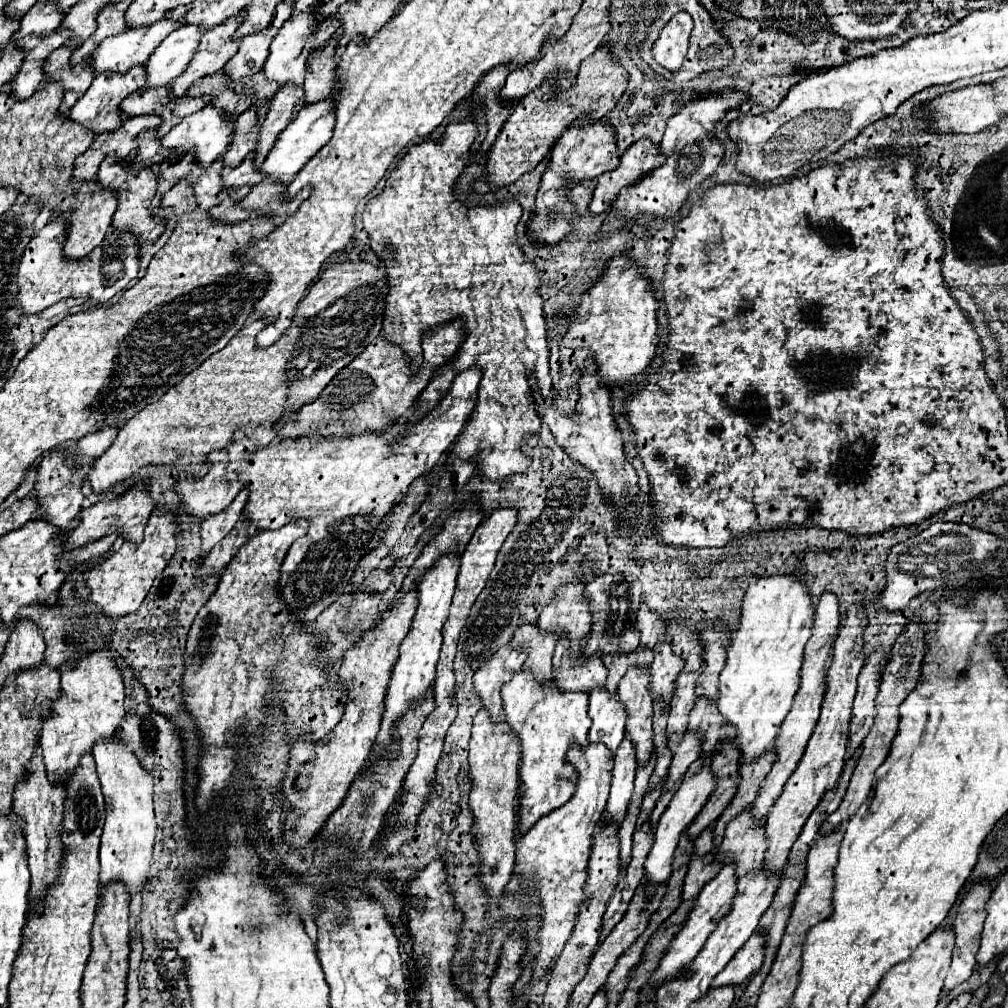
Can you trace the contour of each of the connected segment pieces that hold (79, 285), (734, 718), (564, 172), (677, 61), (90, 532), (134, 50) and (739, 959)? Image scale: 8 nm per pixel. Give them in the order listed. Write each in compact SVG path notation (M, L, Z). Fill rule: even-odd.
M57 216L51 218L47 226L27 244L17 272L17 306L23 314L35 314L61 300L83 296L89 298L93 304L105 304L117 292L121 292L139 272L139 250L135 238L129 232L107 232L99 248L89 252L83 260L71 264L63 258L63 240L65 218Z
M767 576L749 584L743 608L741 622L733 634L731 646L727 650L727 662L719 676L719 696L717 708L723 714L725 722L735 728L735 746L741 752L741 762L753 762L771 750L773 740L779 734L779 726L791 710L793 696L799 688L799 668L803 662L803 646L811 638L813 626L813 602L809 598L809 588L791 576Z
M589 124L585 130L573 126L563 132L561 140L551 148L551 154L545 162L545 172L539 182L539 190L535 196L533 214L537 214L537 230L535 232L553 232L553 244L563 240L569 232L569 220L573 218L573 202L569 200L567 192L573 184L587 182L599 178L603 172L609 172L619 166L619 152L615 146L615 132L603 124Z
M685 10L673 14L673 18L663 26L659 38L651 46L651 56L655 58L655 62L671 72L681 68L687 54L691 28L691 16Z
M139 484L135 486L133 490L125 492L119 500L113 500L113 502L97 502L93 504L91 508L83 510L81 514L81 524L69 532L65 544L63 544L63 550L75 550L75 548L83 548L107 534L113 534L113 532L121 532L121 536L133 544L141 544L143 540L143 530L145 530L145 524L149 520L153 512L153 500L149 498L147 494L147 488L145 484Z
M163 18L161 22L151 24L147 28L125 30L101 42L99 48L95 48L93 54L87 56L87 62L95 74L107 70L125 74L129 72L129 68L137 64L145 64L149 54L177 28L179 28L177 22Z
M755 932L749 938L749 942L745 942L739 948L737 956L733 956L733 960L713 978L713 988L739 986L745 980L749 980L757 972L757 968L761 968L763 944L765 944L765 938Z

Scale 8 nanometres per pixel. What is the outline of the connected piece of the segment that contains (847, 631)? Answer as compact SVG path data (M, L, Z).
M851 606L841 632L833 646L833 658L831 666L827 670L827 682L825 682L825 696L821 704L821 716L817 720L815 732L809 738L809 744L805 748L805 754L797 766L797 770L787 780L781 796L775 800L773 808L769 810L765 818L765 840L767 850L763 858L763 868L771 874L777 870L783 870L787 864L789 850L793 842L797 840L805 820L815 810L819 800L823 798L825 790L833 790L837 786L839 774L845 764L845 750L847 750L847 732L849 732L849 720L851 720L851 706L857 690L857 676L863 666L863 654L861 654L861 632L867 624L865 610L861 606Z

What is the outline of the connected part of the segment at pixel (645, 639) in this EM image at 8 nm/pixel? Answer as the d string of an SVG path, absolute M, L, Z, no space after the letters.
M645 604L639 608L637 612L637 630L641 634L641 644L639 648L647 648L653 650L653 646L659 642L659 634L665 634L665 622L661 616L657 616L655 612L651 612Z

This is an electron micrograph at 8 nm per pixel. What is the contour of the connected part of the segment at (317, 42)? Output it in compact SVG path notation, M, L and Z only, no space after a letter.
M317 8L311 12L303 12L291 20L287 20L281 28L281 32L273 38L271 44L271 52L263 64L263 74L267 80L277 82L279 86L285 84L293 84L293 86L301 86L305 80L305 62L307 56L311 52L315 52L319 46L325 46L327 40L331 38L331 34L337 30L337 20L335 16L325 18L325 22L321 22L321 26L317 26Z

